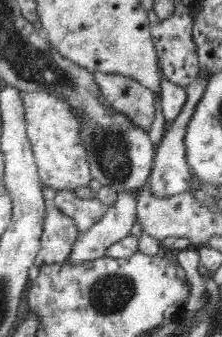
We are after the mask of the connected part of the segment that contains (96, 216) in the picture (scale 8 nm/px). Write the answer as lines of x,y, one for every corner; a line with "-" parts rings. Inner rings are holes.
58,190
51,203
74,220
80,232
88,231
97,221
102,220
108,209
108,205
97,197
78,198
70,190

